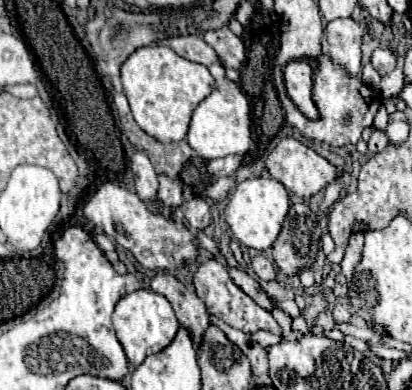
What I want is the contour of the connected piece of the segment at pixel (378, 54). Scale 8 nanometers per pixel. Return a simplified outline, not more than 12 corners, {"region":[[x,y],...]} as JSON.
{"region":[[376,49],[370,63],[380,75],[392,73],[396,57],[390,49]]}

